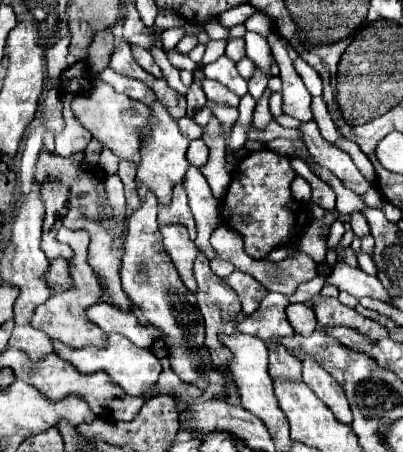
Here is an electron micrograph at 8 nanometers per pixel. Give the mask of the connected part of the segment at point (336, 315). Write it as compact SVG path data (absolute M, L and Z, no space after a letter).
M321 294L313 298L315 302L315 316L321 326L333 328L333 326L349 326L357 332L367 332L367 324L363 326L363 316L357 314L353 308L347 308L339 304L337 298L323 298Z

